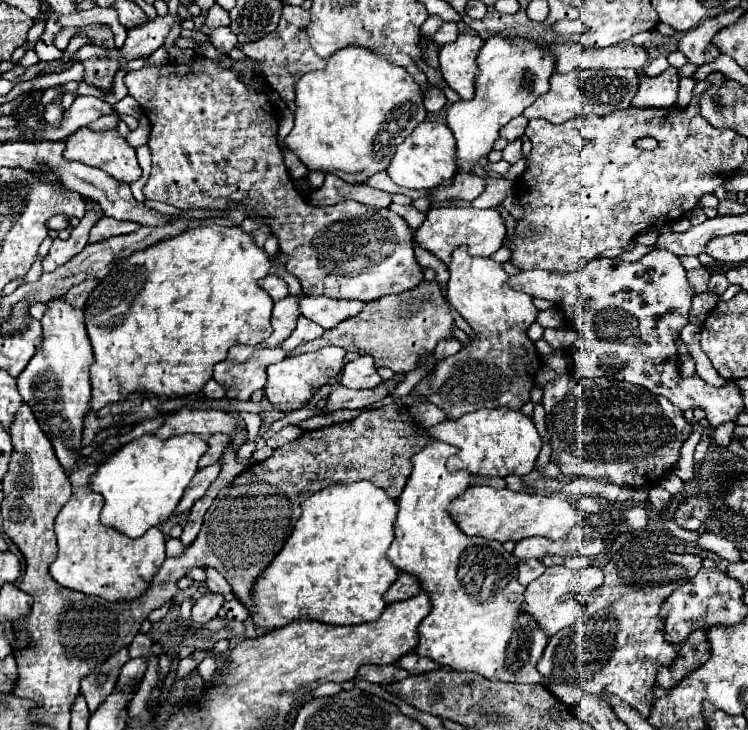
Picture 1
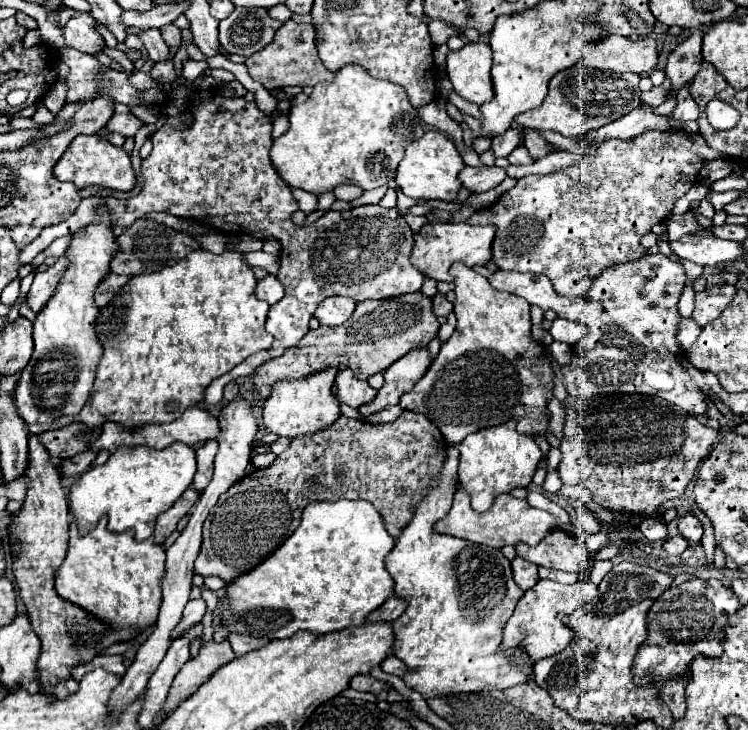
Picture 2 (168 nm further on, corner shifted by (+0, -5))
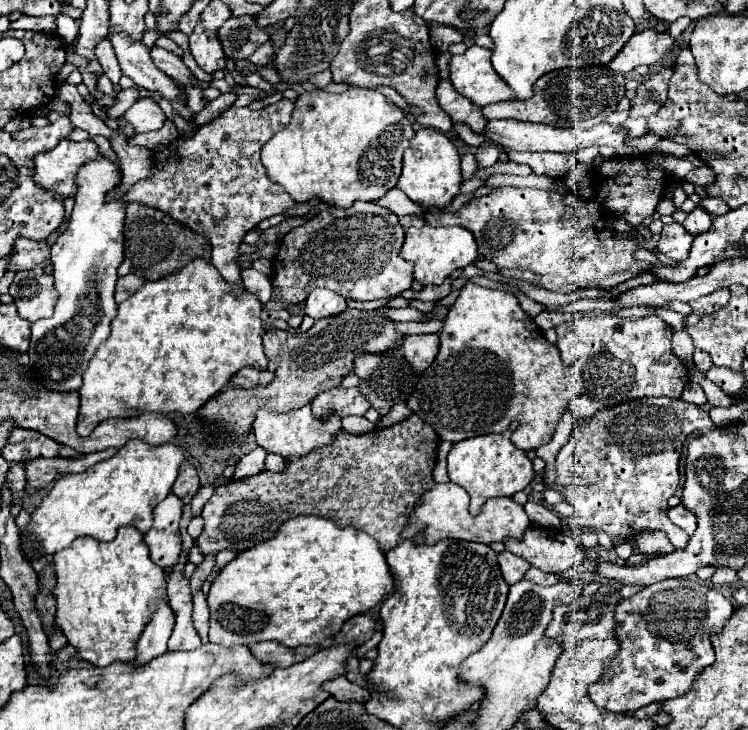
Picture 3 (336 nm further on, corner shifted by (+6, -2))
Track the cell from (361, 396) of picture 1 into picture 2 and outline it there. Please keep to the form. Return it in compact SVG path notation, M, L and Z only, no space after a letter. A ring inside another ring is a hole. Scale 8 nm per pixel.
M428 347L414 349L414 353L406 353L406 357L398 359L388 371L386 371L386 385L378 391L376 399L370 405L364 405L360 409L362 415L378 413L390 405L396 405L400 397L414 389L414 385L424 377L424 373L430 367L430 353Z

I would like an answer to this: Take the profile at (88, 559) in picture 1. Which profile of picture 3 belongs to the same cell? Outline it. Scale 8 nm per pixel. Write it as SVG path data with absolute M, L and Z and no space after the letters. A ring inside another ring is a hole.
M122 526L112 542L98 542L90 536L82 536L76 538L70 548L56 552L52 560L58 578L58 584L54 588L54 596L58 602L56 624L68 638L68 644L78 648L78 658L88 660L100 668L116 660L132 662L132 658L136 656L136 642L144 626L148 624L150 614L156 610L156 600L166 592L164 572L150 560L144 536L134 530L134 526Z

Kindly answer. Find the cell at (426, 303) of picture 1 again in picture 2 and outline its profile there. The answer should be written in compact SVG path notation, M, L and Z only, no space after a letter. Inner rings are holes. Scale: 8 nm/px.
M420 291L398 295L382 301L364 301L356 305L352 317L338 325L326 327L320 325L314 331L308 331L298 345L286 349L284 355L262 363L252 377L252 385L258 391L260 399L268 399L272 385L278 381L294 381L308 375L314 375L328 367L346 365L352 369L354 377L368 379L374 373L386 371L394 361L404 357L414 347L428 345L438 335L440 323L432 313L432 299L422 295ZM330 335L330 337L328 337Z

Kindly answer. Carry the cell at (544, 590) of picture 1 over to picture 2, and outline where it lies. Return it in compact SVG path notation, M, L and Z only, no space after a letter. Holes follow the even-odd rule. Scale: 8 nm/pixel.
M548 579L538 581L518 601L512 617L508 619L508 623L504 627L504 639L502 639L500 649L504 651L504 649L520 647L530 657L530 665L536 665L540 659L560 653L574 637L572 629L568 629L560 621L560 615L574 613L580 605L590 603L594 597L596 597L596 585L588 579L580 579L574 585L560 585L560 583L548 581Z

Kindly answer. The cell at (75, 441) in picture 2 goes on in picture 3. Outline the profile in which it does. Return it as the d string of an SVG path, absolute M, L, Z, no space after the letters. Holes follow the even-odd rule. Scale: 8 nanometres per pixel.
M14 428L8 444L2 448L2 456L8 462L20 462L30 458L56 458L62 444L56 444L56 440L36 432L36 430L24 430Z

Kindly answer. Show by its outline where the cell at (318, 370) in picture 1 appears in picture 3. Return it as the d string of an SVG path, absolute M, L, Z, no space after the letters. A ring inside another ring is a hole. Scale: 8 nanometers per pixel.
M312 404L302 406L300 410L292 410L292 412L274 412L268 408L260 408L256 414L256 420L252 424L256 442L266 448L266 452L274 452L280 454L282 458L294 458L294 456L304 456L314 448L326 446L334 440L334 436L340 432L342 424L340 424L340 416L328 412L324 418L316 418L312 414Z

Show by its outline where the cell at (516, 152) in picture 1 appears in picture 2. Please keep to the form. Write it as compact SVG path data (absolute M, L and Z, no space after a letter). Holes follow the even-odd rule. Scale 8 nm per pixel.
M516 147L510 155L508 155L508 161L512 163L512 165L530 165L530 163L534 163L534 159L530 157L530 153L528 153L528 149L526 147Z

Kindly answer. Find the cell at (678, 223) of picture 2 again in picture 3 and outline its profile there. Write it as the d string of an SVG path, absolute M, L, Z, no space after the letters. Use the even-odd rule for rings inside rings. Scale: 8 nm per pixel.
M696 208L688 214L688 218L684 220L684 228L690 232L690 234L702 234L704 230L710 230L710 224L712 224L712 218L708 212Z

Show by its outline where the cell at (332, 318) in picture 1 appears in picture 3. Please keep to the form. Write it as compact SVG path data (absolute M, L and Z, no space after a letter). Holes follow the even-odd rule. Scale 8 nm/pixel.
M326 288L312 290L310 296L304 302L306 314L314 320L320 320L320 318L326 318L326 316L336 316L336 314L344 312L346 308L348 306L346 306L344 296L340 296L332 290L326 290Z

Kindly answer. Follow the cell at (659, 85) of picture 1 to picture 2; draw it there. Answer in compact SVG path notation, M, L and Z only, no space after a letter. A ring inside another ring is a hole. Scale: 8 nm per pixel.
M640 105L632 109L626 117L620 117L618 121L612 121L610 125L604 125L602 129L590 131L586 135L580 135L578 141L584 145L600 145L610 139L620 139L620 141L632 141L634 137L646 133L646 131L666 131L666 133L678 133L680 129L672 127L668 117L656 117L654 107Z

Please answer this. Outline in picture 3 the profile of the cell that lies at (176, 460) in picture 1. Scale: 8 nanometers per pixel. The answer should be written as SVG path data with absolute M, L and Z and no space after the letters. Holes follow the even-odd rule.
M128 440L112 458L88 468L84 474L64 474L64 478L58 478L52 492L32 514L28 532L40 542L44 554L68 548L78 536L112 540L124 524L132 524L146 534L152 526L152 510L170 494L182 462L184 450L176 444L150 446L142 440Z

